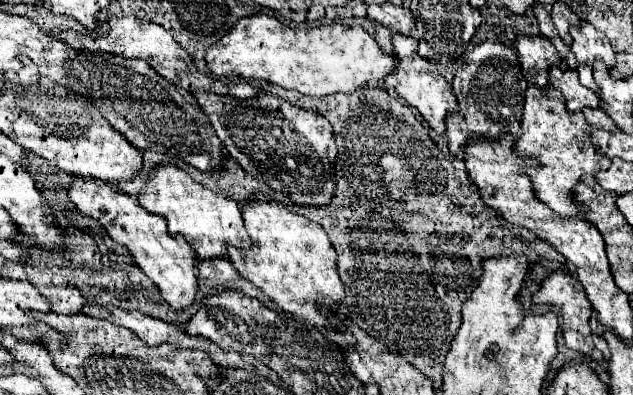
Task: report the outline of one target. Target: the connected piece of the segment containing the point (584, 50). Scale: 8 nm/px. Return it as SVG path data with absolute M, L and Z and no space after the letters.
M583 22L581 28L571 28L571 36L573 36L571 50L577 56L579 80L585 88L591 88L597 92L597 84L593 80L593 62L603 60L607 68L613 68L615 52L609 46L607 36L587 22Z

